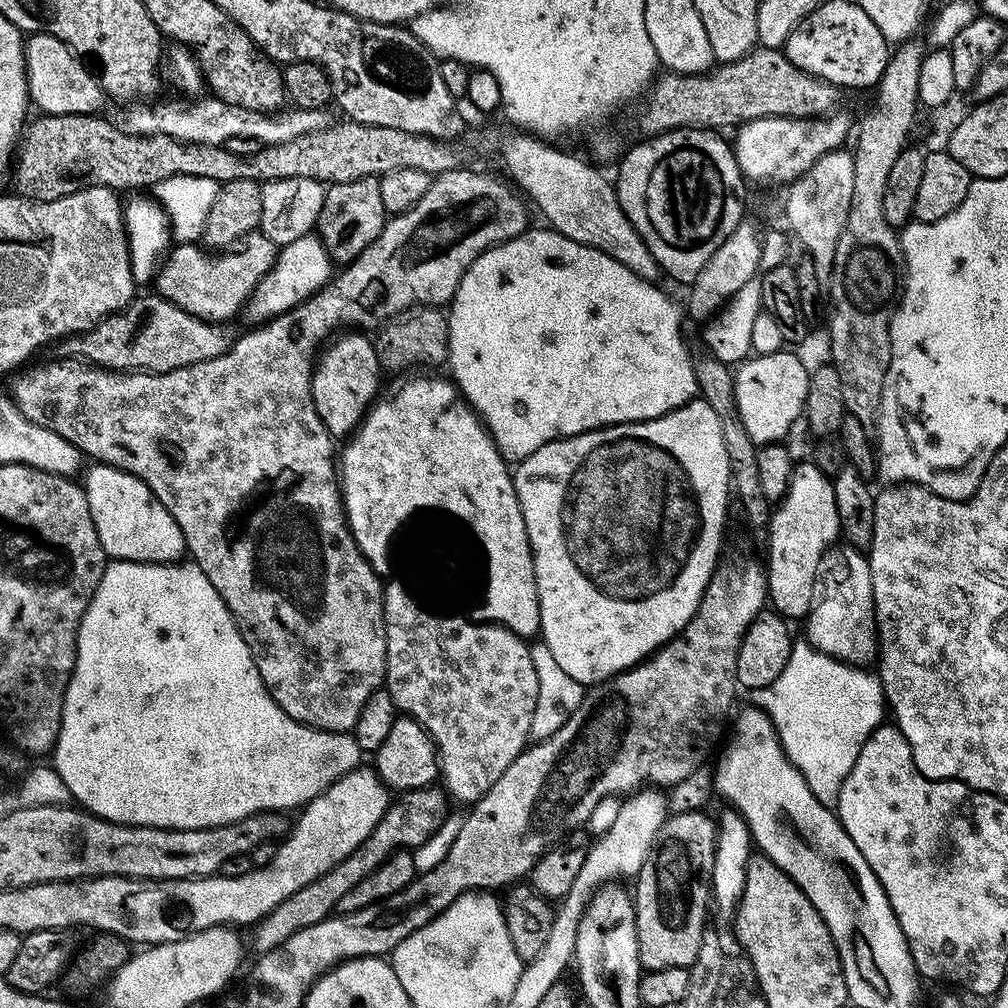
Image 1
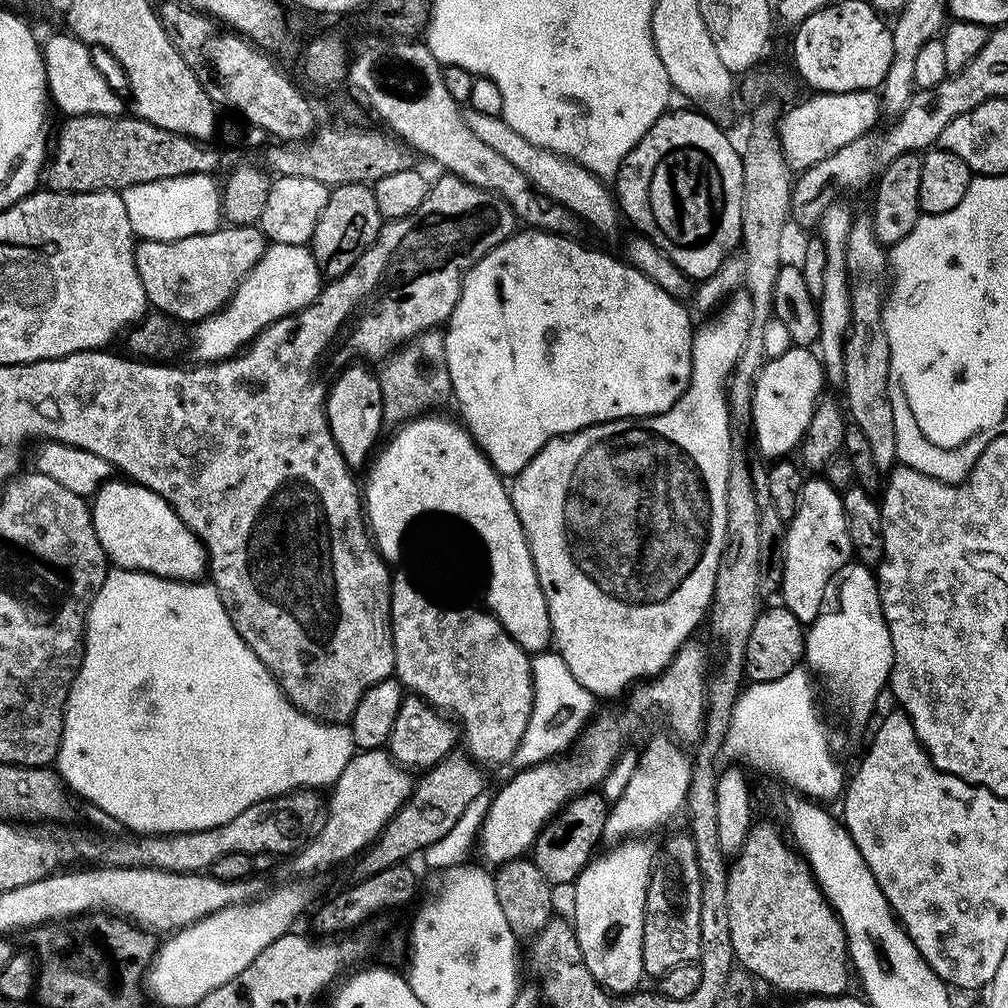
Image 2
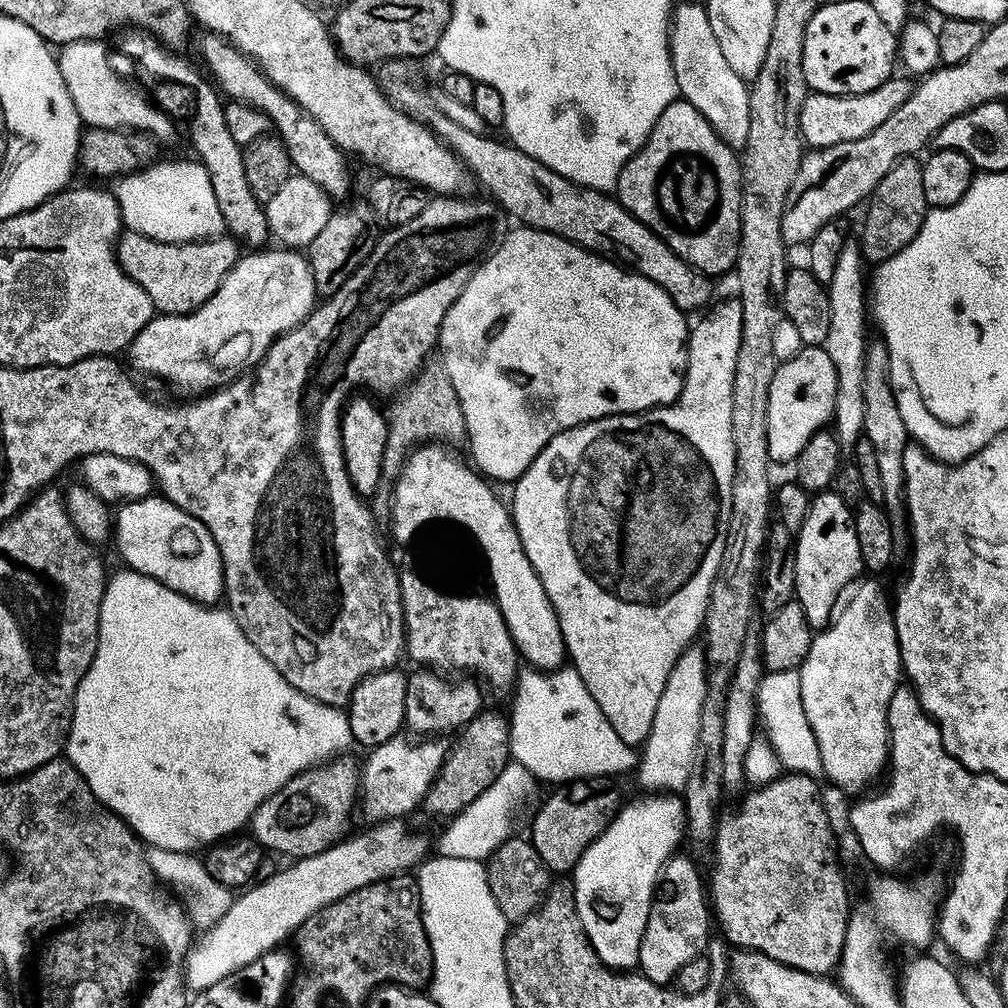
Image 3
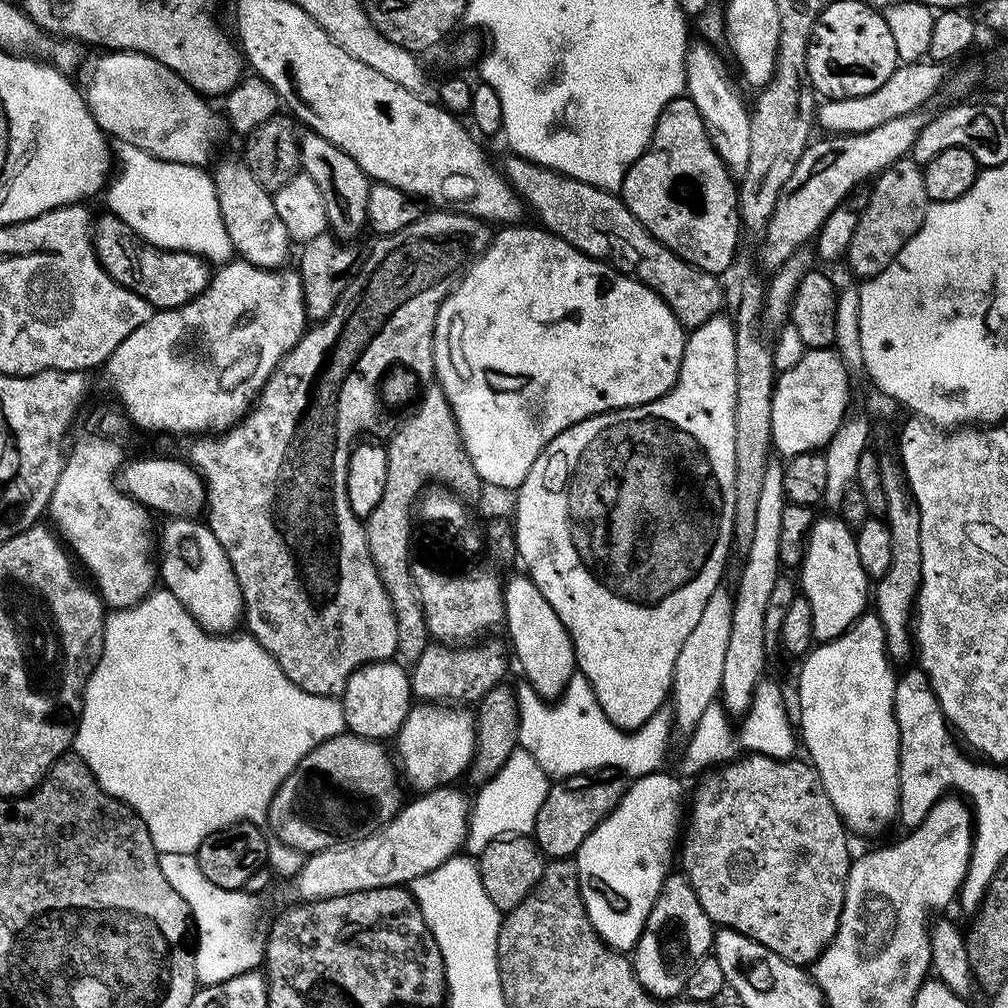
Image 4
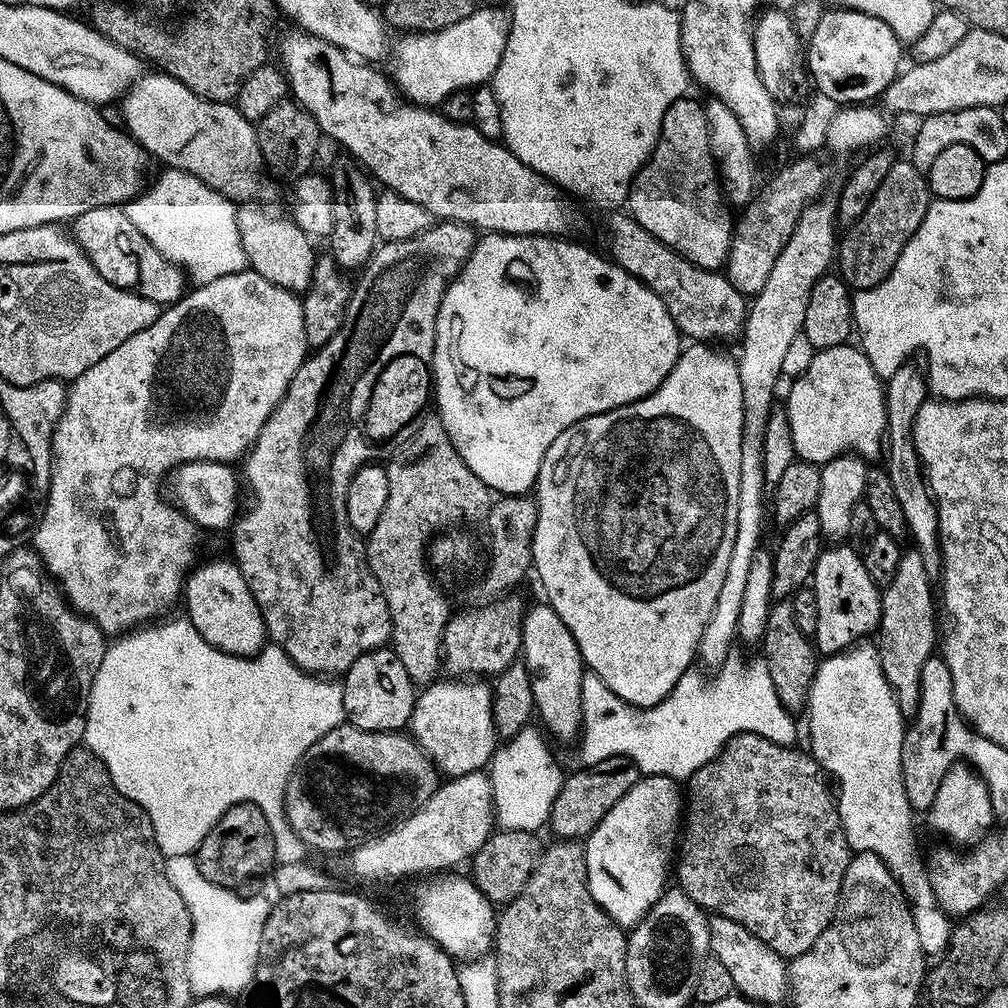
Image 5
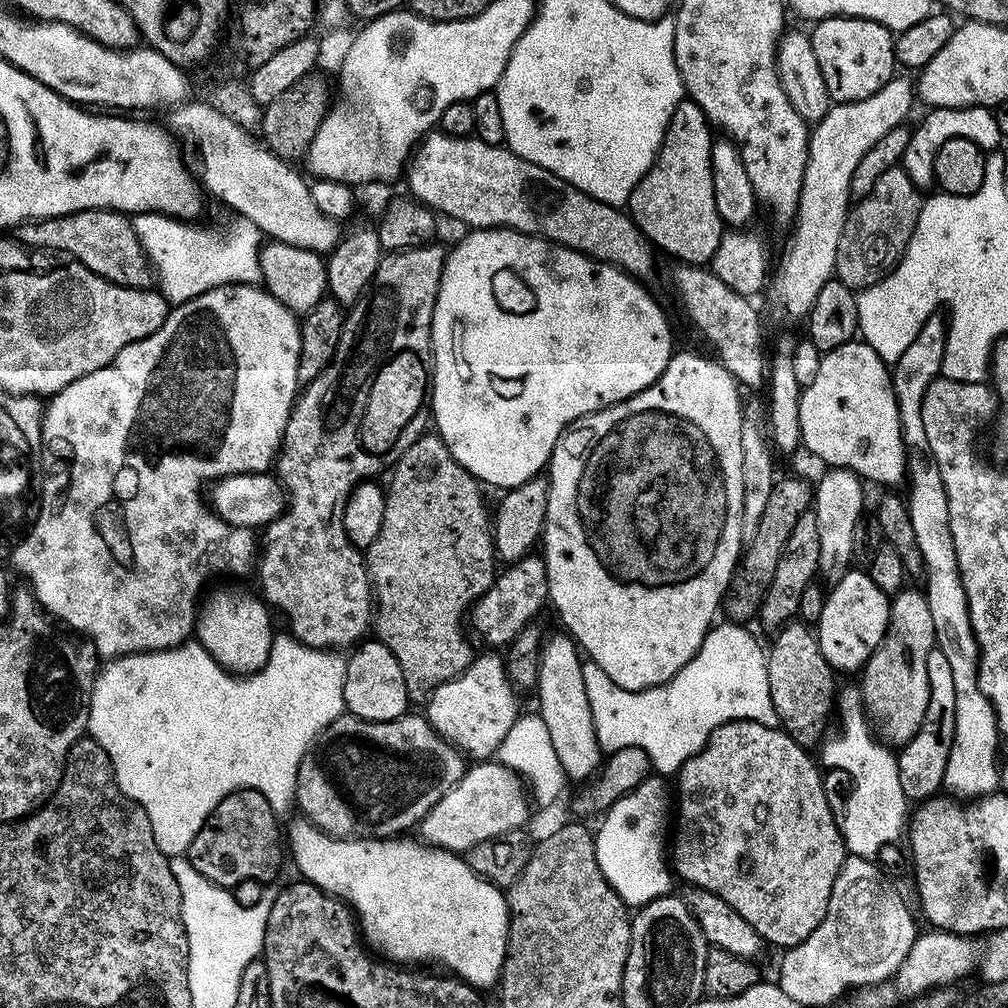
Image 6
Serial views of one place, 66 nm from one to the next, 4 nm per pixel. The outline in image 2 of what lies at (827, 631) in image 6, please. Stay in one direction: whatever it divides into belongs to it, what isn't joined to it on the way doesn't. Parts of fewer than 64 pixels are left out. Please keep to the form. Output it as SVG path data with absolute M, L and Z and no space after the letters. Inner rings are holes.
M826 479L803 481L800 490L800 499L796 505L796 514L787 521L785 527L785 573L778 593L783 607L798 618L798 622L805 626L813 624L820 609L824 607L826 593L834 579L837 568L849 563L853 559L852 543L844 517L844 497Z

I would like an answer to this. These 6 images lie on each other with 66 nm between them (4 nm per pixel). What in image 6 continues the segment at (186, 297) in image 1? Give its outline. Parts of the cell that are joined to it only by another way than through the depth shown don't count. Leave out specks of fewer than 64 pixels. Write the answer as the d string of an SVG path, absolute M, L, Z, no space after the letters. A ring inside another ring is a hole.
M87 208L81 212L71 212L65 216L55 216L49 220L25 222L19 225L18 239L29 249L49 248L52 252L65 252L77 265L84 265L94 274L106 278L111 284L120 284L123 288L151 289L154 284L154 272L145 256L138 234L132 229L132 221L125 213L113 212L110 208Z

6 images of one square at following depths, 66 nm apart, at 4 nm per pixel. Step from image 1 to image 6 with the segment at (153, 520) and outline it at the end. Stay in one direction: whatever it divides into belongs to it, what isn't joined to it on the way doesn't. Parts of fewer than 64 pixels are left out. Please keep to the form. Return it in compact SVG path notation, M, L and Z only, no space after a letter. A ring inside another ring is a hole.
M215 588L203 597L199 605L195 639L221 668L239 677L251 676L263 668L272 649L274 631L272 632L272 620L268 617L269 605L259 595L251 596L240 588Z

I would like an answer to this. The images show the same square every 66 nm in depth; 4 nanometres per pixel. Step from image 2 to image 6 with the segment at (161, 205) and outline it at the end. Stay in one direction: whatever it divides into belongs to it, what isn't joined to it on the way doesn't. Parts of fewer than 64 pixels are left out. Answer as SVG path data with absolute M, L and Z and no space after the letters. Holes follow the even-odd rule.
M136 214L131 217L131 221L132 229L138 234L142 250L148 257L149 265L158 277L159 291L164 299L173 305L184 304L187 300L198 298L209 292L211 288L223 288L234 284L256 284L260 280L257 233L251 227L232 228L225 236L219 236L208 228L199 228L196 222L185 222L163 214Z

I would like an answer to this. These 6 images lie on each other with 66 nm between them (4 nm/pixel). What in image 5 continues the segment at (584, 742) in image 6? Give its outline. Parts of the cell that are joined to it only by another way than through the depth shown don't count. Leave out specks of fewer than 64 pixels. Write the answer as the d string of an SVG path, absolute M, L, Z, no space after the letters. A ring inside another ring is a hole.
M546 602L527 609L520 626L520 650L530 674L530 690L535 715L544 723L543 731L556 740L574 741L581 735L580 687L586 665L574 642L574 634L566 630L566 622Z

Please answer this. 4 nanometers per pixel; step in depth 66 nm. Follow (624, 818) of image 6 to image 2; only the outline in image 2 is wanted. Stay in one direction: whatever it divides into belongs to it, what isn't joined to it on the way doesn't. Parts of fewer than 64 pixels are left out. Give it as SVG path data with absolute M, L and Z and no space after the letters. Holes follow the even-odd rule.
M626 840L589 861L575 880L573 928L590 974L613 995L631 995L645 977L642 946L649 874L656 850L646 840Z

